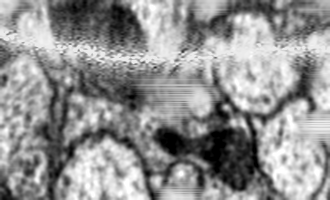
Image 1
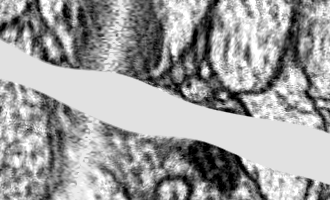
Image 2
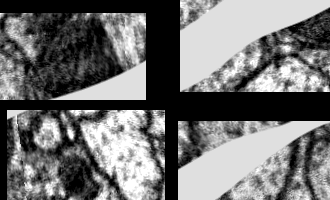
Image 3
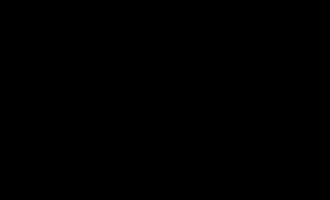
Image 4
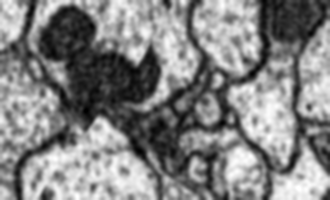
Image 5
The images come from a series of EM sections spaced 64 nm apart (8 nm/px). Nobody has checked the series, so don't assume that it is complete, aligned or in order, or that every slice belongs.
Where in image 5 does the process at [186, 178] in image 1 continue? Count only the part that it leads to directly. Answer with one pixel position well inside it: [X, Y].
[197, 167]

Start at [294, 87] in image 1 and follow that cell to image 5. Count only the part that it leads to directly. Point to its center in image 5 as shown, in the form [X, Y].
[227, 21]

